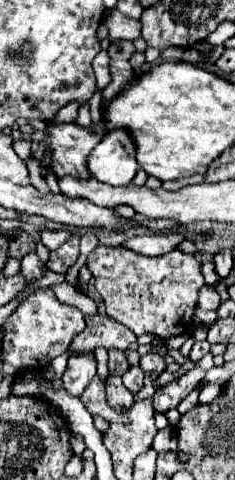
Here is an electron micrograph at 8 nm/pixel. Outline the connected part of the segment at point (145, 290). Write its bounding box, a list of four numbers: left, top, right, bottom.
[87,247,205,339]

